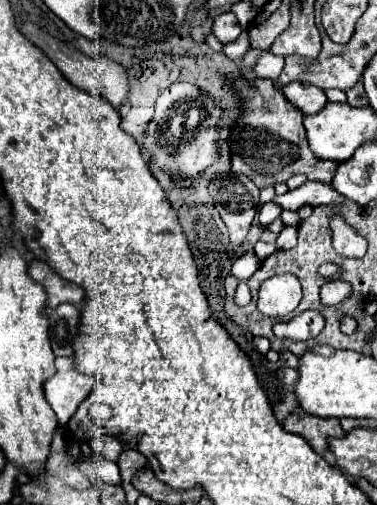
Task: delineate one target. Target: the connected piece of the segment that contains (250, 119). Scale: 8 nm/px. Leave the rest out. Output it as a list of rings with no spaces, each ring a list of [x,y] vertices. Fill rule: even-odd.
[[[236,78],[236,88],[244,100],[246,114],[234,124],[234,132],[230,138],[234,172],[246,174],[260,188],[268,186],[270,178],[290,178],[298,172],[306,174],[308,180],[330,182],[330,178],[334,178],[338,162],[320,160],[308,150],[308,140],[304,132],[306,114],[292,106],[272,80],[256,78],[252,82],[246,82],[244,78]]]

